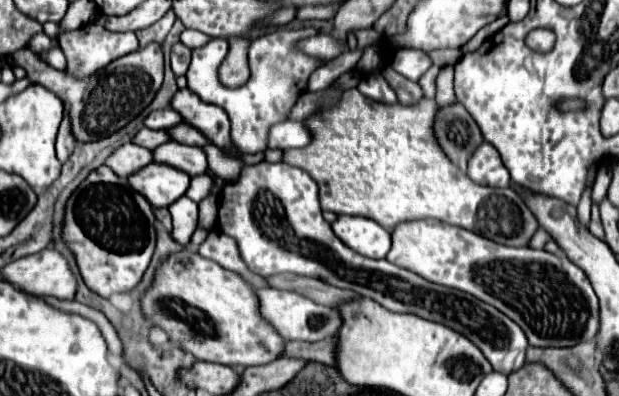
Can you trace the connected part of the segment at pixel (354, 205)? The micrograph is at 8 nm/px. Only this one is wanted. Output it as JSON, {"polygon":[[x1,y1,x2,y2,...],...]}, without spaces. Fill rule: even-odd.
{"polygon":[[347,89,341,109,325,113,321,121,313,121,313,129,317,129,317,141,305,149,287,149,283,161,305,169,317,181,323,211,333,211,337,215,361,215,377,221,389,233,393,233,393,229,405,221,437,219,449,225,465,227,503,245,529,245,531,237,539,229,537,217,511,187,499,189,479,185,445,155,435,137,437,111,439,105,435,99,421,99,417,105,385,105,367,99,357,89]]}

